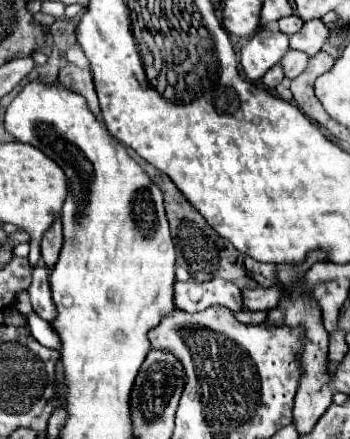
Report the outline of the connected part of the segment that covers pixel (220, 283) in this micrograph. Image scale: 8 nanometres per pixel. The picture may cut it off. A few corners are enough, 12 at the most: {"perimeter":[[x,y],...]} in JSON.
{"perimeter":[[226,279],[174,281],[176,309],[210,305],[242,311],[240,289]]}

